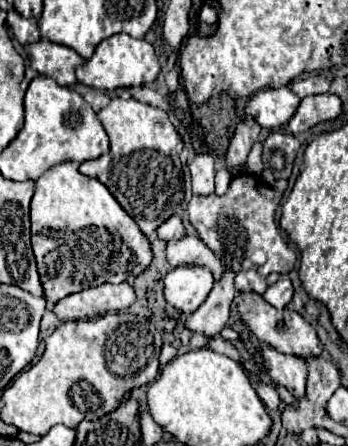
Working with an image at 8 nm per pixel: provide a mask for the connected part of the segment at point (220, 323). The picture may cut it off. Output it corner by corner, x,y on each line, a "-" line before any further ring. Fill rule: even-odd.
225,265
221,279
215,281
215,287
205,299
205,303
187,317
187,323
185,323
187,329
195,333
211,335
211,337
221,333
221,329
229,321
229,305
237,295
233,279
235,279
235,273
231,271
231,267

